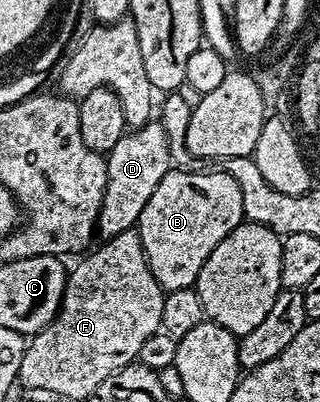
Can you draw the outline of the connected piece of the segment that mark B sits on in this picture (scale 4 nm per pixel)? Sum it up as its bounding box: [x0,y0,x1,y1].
[138,168,245,292]

